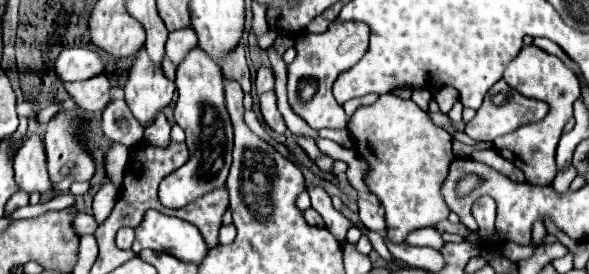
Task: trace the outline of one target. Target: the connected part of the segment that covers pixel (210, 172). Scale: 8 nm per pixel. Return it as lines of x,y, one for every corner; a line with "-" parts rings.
199,48
191,50
187,58
177,66
177,104
175,104
175,122
187,134
189,160
171,172
159,186
159,200
167,208
183,208
197,198
223,188
229,168
231,168
231,150
233,150
233,128
229,112
225,108
223,92
223,74
219,64
209,56
203,56

